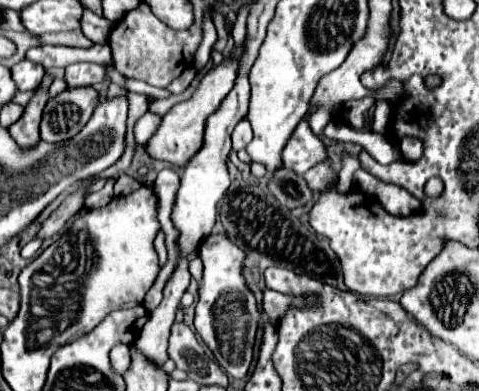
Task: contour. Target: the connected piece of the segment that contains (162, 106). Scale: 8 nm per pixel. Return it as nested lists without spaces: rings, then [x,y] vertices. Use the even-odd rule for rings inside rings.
[[[194,79],[194,81],[192,81],[192,85],[190,85],[190,87],[181,94],[172,94],[165,99],[156,99],[156,101],[148,107],[148,111],[150,111],[150,113],[156,113],[156,115],[160,115],[160,117],[162,117],[162,115],[165,115],[176,103],[189,99],[192,96],[192,93],[194,93],[196,85],[198,85],[198,81]]]

